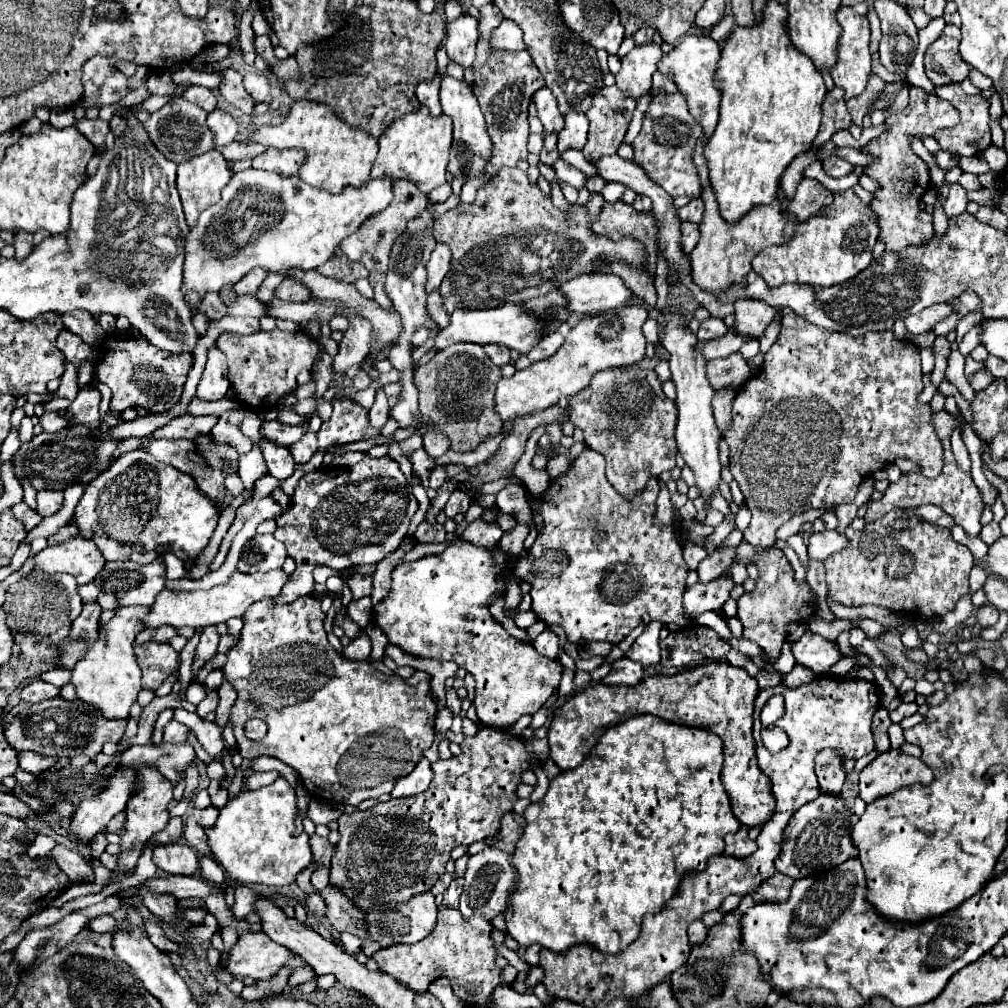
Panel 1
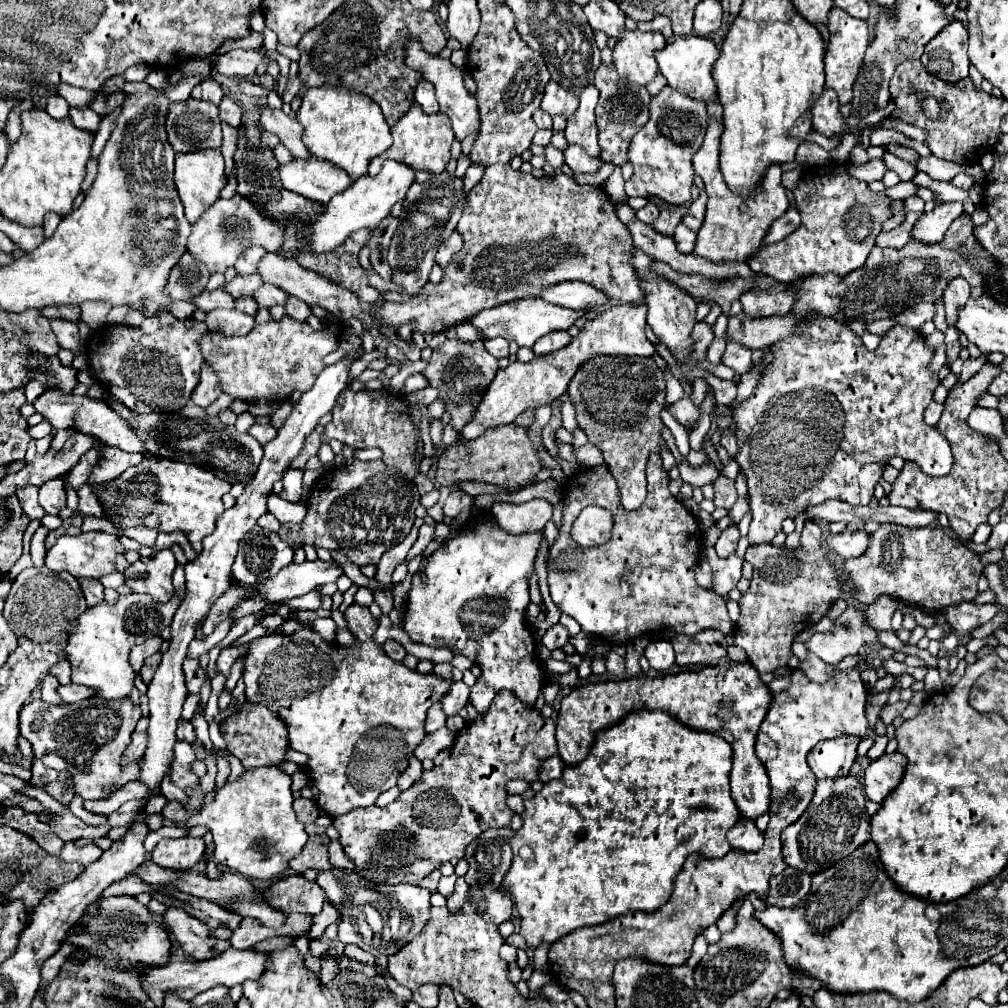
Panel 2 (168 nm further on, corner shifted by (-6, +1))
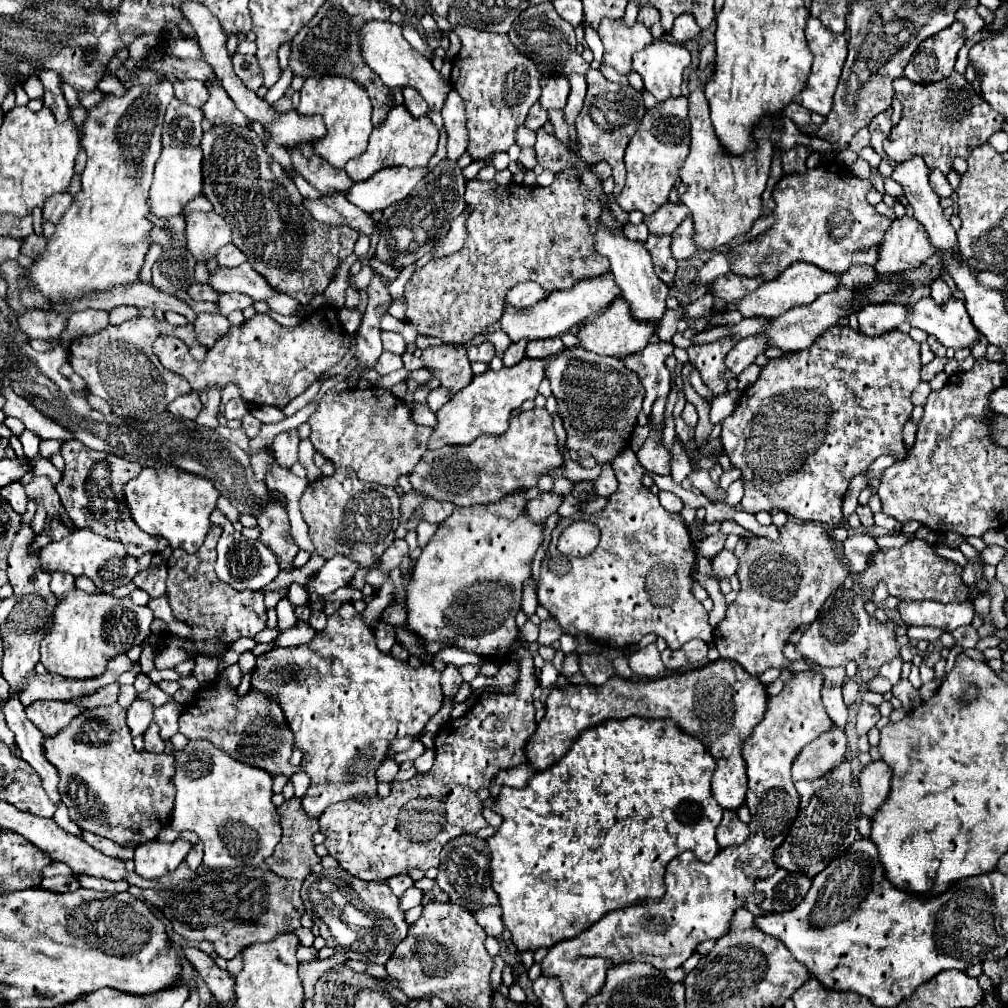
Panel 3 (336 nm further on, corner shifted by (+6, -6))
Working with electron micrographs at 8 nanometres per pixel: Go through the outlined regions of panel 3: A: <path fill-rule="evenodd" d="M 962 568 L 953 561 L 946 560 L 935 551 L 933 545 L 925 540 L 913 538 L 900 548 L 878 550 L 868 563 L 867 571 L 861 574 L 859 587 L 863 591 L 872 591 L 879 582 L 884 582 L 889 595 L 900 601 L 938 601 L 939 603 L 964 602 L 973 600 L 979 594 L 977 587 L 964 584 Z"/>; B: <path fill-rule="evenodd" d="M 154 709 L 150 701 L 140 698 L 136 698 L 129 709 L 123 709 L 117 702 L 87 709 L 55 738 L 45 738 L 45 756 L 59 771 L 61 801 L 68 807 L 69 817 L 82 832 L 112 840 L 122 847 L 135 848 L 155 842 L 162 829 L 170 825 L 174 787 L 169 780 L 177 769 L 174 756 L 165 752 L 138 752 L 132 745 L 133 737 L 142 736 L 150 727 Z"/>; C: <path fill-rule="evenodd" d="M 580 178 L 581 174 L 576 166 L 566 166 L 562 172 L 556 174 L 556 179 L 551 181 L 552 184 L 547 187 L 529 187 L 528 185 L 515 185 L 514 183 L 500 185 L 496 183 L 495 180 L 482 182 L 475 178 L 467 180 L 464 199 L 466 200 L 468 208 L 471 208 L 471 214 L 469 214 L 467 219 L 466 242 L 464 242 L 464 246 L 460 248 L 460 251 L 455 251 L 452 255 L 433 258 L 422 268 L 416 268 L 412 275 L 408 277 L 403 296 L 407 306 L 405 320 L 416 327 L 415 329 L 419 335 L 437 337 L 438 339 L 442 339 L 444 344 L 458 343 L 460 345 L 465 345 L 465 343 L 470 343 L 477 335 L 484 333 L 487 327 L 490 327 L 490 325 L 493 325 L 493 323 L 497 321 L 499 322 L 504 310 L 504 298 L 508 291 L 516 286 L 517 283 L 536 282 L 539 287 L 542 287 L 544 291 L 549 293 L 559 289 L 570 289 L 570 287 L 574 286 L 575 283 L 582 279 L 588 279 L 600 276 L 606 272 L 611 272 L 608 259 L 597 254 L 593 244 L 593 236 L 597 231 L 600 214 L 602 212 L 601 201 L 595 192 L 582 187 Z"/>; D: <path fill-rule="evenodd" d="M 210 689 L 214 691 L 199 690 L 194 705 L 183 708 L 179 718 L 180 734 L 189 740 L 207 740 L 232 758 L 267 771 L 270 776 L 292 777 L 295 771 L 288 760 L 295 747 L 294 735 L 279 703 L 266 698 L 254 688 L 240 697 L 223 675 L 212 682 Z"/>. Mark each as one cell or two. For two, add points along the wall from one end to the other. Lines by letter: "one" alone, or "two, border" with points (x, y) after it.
A: one
B: two, border (127, 709), (126, 724), (133, 736)
C: one
D: one

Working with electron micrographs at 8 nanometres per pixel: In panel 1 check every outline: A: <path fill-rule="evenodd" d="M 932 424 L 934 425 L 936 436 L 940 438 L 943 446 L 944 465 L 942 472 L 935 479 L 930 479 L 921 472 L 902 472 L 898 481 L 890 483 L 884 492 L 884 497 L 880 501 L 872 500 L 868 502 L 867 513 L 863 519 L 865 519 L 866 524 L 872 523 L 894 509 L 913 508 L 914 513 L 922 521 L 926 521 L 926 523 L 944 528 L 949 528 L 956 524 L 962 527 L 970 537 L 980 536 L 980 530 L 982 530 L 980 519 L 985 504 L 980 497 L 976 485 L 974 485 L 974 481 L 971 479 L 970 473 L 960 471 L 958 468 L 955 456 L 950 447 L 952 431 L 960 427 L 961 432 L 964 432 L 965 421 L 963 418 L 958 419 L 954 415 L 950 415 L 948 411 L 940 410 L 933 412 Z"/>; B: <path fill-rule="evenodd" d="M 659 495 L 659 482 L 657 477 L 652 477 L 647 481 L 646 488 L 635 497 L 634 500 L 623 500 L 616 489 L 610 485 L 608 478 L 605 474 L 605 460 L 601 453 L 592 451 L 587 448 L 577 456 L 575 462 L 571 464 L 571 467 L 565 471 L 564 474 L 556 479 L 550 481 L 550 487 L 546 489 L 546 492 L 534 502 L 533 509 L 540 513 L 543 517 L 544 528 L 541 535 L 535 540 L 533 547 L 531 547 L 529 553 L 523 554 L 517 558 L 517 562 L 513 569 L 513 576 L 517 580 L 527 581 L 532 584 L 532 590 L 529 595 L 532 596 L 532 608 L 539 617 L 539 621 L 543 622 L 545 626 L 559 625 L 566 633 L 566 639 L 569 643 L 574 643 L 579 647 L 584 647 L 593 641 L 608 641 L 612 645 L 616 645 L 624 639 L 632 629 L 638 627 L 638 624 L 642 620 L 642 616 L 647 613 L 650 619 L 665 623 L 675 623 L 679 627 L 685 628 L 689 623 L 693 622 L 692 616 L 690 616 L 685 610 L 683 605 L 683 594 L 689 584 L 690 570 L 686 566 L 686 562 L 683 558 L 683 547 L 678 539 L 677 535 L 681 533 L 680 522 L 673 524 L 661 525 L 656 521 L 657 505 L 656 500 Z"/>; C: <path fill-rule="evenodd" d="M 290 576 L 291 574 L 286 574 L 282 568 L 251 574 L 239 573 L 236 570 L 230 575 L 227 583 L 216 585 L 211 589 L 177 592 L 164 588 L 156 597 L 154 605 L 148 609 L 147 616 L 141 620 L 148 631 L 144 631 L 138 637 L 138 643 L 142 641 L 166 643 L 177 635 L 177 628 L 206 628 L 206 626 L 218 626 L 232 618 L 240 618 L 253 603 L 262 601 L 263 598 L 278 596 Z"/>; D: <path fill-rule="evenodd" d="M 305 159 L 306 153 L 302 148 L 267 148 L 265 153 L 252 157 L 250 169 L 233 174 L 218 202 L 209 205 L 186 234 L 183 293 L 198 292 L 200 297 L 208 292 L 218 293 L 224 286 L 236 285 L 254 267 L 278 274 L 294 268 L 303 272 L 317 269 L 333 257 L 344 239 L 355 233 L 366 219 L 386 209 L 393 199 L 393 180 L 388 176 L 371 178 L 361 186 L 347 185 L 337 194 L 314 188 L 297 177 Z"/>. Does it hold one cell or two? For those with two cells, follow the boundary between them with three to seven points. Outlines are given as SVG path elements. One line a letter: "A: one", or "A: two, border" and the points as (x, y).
A: two, border (913, 508), (926, 504), (937, 505), (955, 523)
B: one
C: two, border (148, 628), (160, 627), (164, 624), (169, 624), (176, 628)
D: two, border (251, 168), (269, 170), (286, 177), (296, 176)

